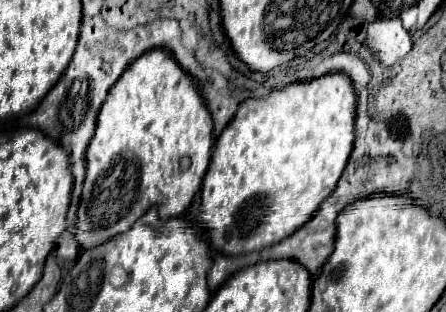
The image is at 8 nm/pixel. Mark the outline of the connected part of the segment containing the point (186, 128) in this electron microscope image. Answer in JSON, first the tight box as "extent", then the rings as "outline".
{"extent":[75,49,211,249],"outline":[[[151,49],[143,53],[135,63],[131,63],[131,67],[127,67],[127,71],[123,71],[119,83],[115,83],[99,111],[97,131],[87,147],[87,177],[77,213],[75,239],[79,245],[91,249],[105,243],[107,239],[127,231],[149,207],[157,207],[163,221],[181,215],[201,187],[211,159],[211,147],[211,113],[205,107],[193,77],[179,67],[167,49]]]}

